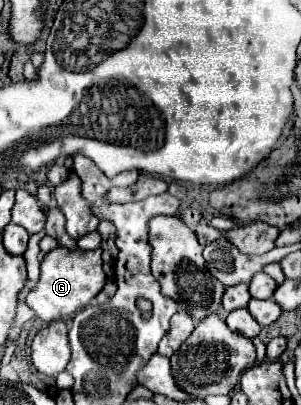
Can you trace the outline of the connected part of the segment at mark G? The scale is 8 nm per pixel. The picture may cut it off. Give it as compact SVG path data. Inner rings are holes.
M54 248L42 258L40 264L40 280L32 292L26 296L26 304L38 314L42 322L64 320L74 316L76 312L84 310L90 300L104 288L106 276L102 270L102 250L64 250Z

